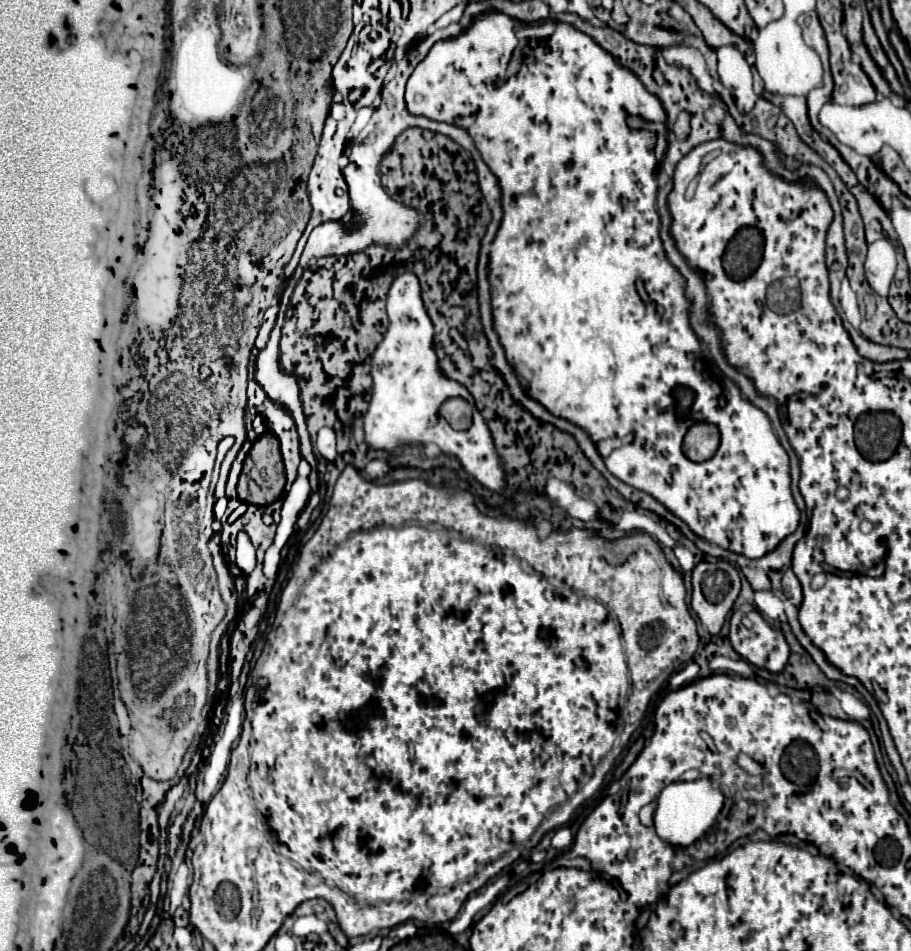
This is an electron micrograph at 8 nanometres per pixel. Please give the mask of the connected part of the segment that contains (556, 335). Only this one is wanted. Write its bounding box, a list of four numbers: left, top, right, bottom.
[405,12,799,558]

